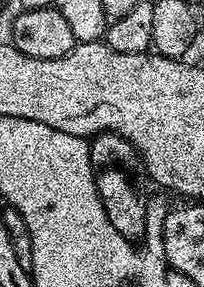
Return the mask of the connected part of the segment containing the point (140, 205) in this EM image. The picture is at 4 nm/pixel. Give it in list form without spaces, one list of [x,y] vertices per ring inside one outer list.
[[[107,132],[97,134],[90,142],[90,164],[96,177],[102,208],[106,208],[106,216],[110,216],[110,224],[114,224],[114,228],[118,228],[118,232],[124,238],[143,239],[150,205],[148,199],[150,179],[148,169],[144,167],[142,156],[134,148],[134,144],[117,134]]]

